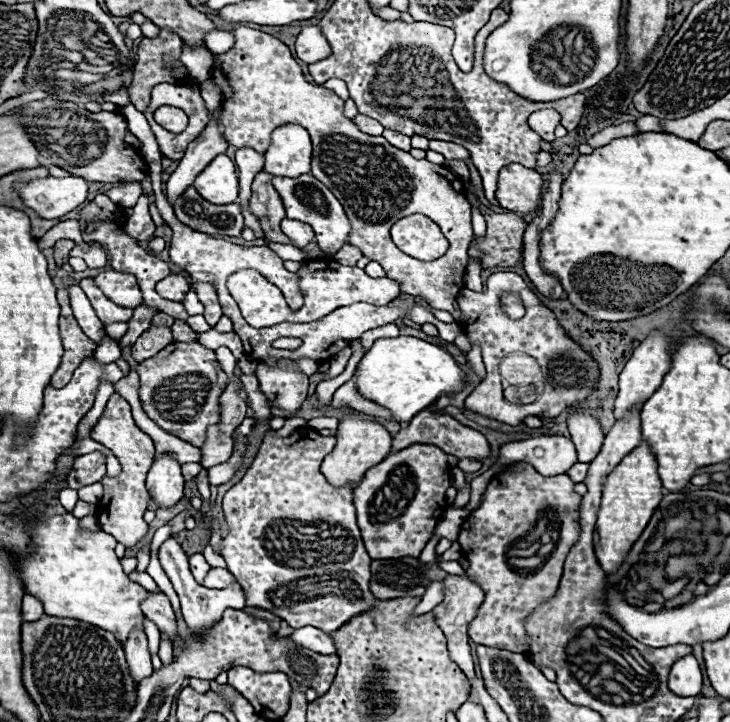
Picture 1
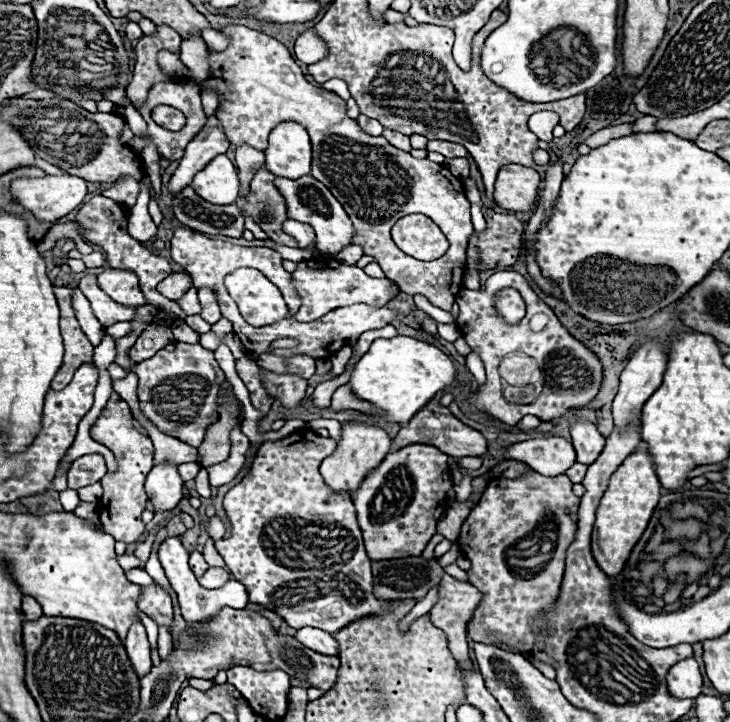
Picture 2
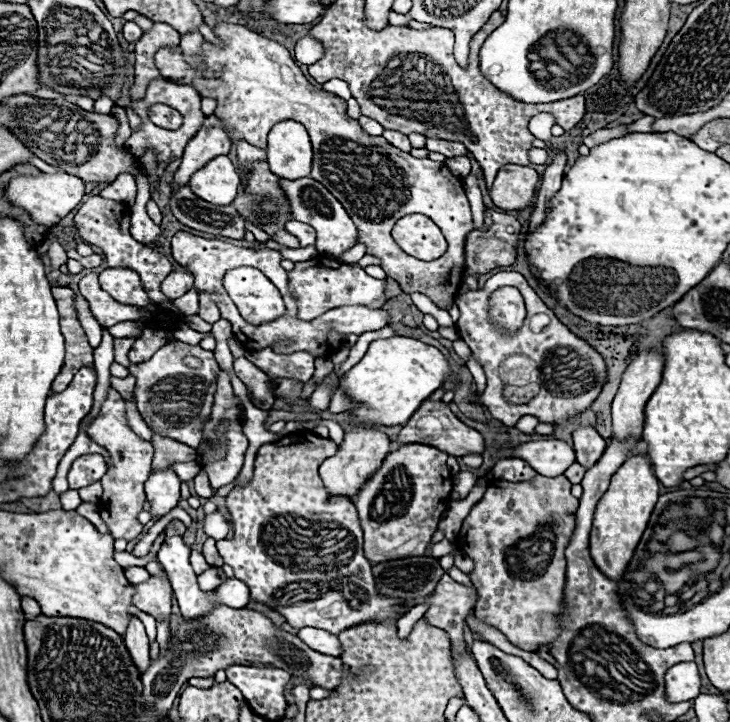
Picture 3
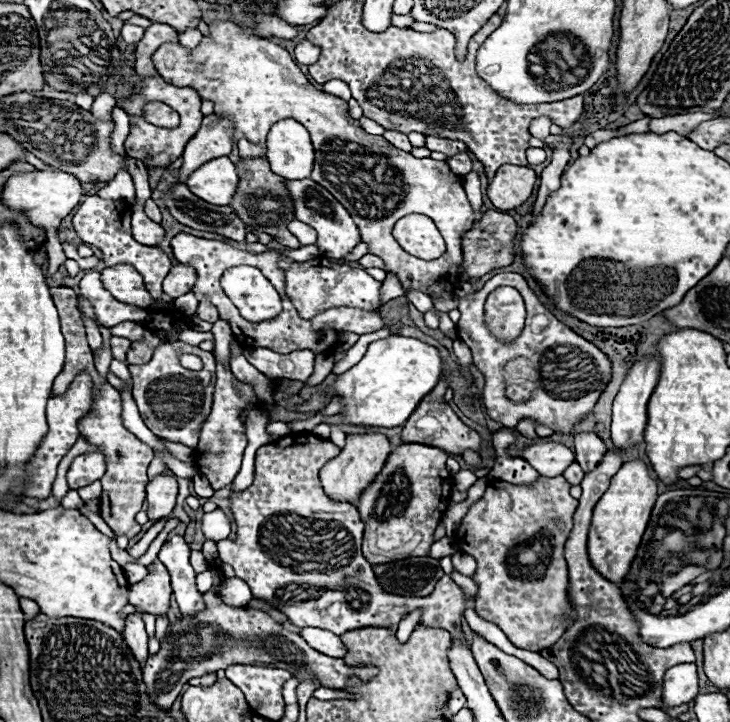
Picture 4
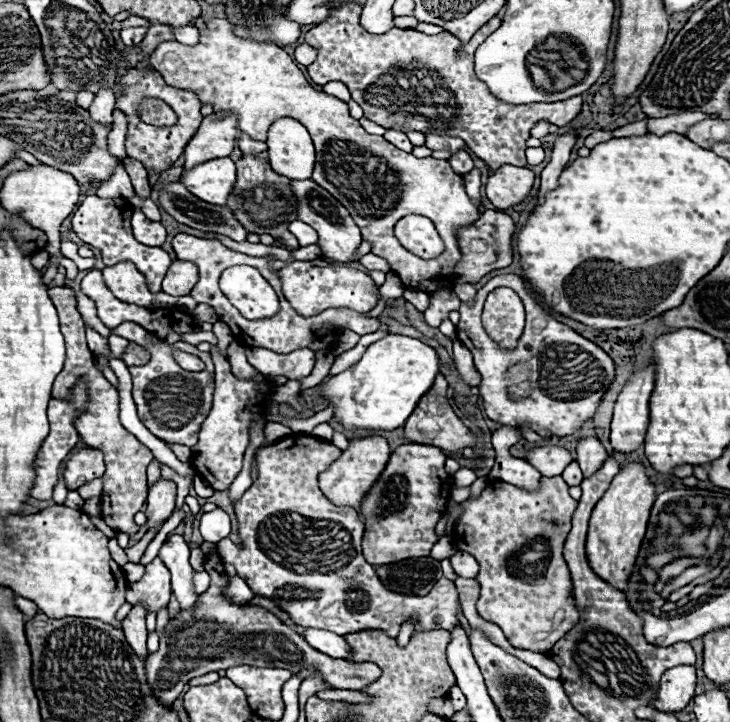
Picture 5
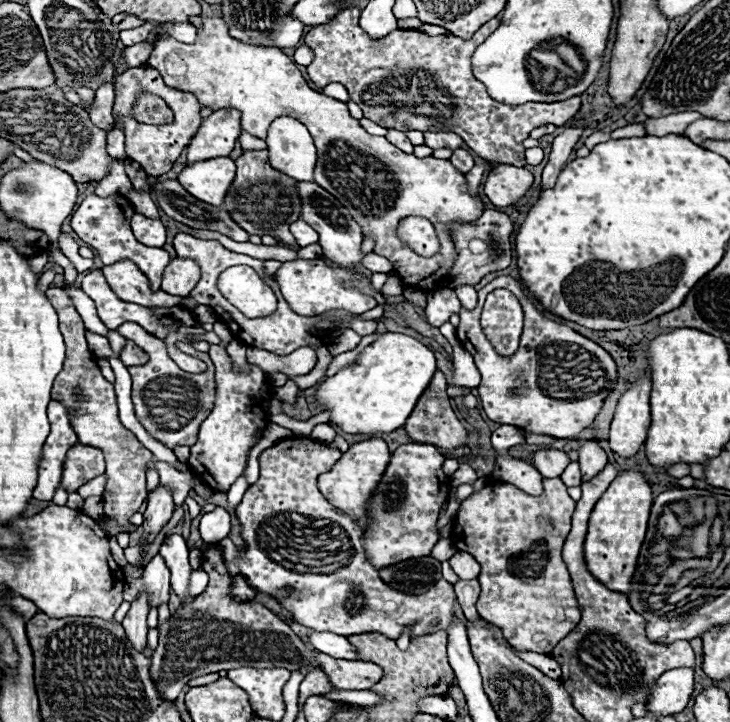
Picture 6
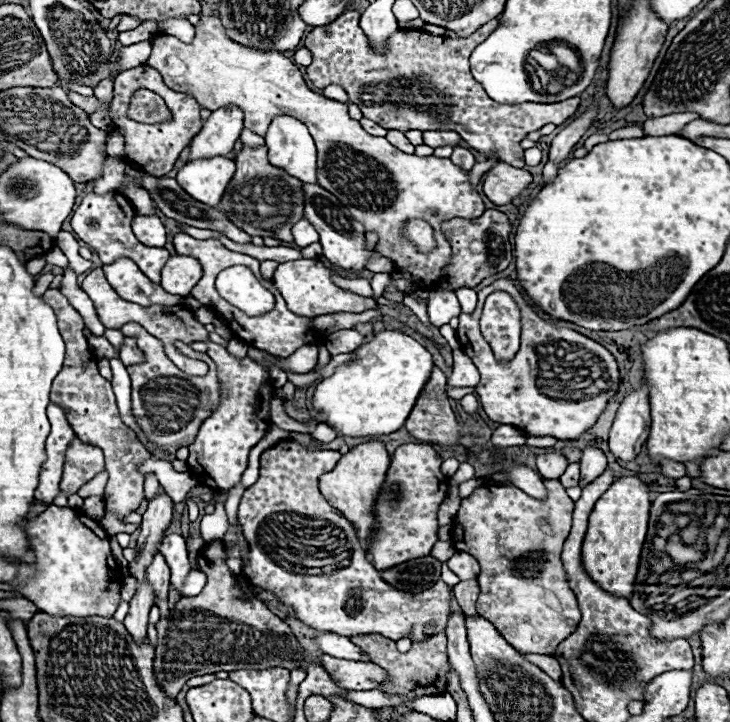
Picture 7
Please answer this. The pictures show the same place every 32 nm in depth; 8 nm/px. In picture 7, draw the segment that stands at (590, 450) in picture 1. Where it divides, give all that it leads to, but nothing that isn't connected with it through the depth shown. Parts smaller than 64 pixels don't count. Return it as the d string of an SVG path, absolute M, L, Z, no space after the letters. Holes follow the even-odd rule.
M594 444L592 446L586 446L582 450L582 458L580 458L580 470L582 470L580 486L586 486L594 478L598 478L598 474L602 474L606 466L608 466L606 454L598 446L594 446Z

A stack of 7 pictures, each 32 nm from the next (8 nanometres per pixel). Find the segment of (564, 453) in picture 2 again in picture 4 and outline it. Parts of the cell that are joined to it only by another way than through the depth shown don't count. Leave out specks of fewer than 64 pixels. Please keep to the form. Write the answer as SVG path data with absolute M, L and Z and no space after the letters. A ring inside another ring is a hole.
M534 442L520 456L542 476L560 476L574 462L574 452L560 442Z

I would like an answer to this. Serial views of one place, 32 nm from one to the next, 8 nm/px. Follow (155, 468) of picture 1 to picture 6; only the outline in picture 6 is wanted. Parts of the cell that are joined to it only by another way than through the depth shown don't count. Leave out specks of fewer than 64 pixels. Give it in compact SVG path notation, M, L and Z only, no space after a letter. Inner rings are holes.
M158 484L150 494L148 494L148 508L144 512L144 536L148 538L148 544L154 542L154 538L158 536L158 532L162 530L162 526L170 520L174 512L174 498L172 498L172 490L164 484Z

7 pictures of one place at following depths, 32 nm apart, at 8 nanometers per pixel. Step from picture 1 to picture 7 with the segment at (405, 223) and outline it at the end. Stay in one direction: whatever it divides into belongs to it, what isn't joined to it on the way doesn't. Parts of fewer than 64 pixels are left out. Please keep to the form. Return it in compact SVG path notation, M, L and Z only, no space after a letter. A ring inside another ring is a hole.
M408 220L402 228L402 234L414 242L414 246L418 248L418 252L430 252L434 250L436 242L434 242L434 230L426 220Z

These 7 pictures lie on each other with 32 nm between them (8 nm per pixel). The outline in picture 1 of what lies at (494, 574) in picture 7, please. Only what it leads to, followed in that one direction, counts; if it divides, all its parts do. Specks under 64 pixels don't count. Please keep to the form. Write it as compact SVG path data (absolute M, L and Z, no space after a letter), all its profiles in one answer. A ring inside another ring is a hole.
M514 462L510 468L512 472L500 472L490 480L480 508L476 508L462 524L458 542L466 560L470 562L466 574L486 592L478 616L470 624L472 642L506 648L510 652L526 652L530 638L526 636L524 620L530 616L530 612L534 612L538 604L546 602L558 590L564 558L580 534L578 510L582 496L574 492L574 482L568 474L542 476L528 462Z

